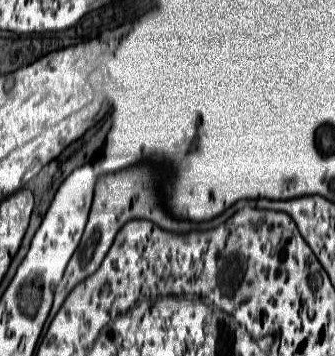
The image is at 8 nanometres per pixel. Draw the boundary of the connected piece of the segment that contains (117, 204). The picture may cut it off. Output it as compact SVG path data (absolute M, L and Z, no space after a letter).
M142 165L142 167L130 167L130 169L124 169L124 171L118 171L114 175L104 175L98 179L96 183L96 193L94 193L94 203L92 203L92 211L90 211L90 219L88 219L88 225L86 225L86 231L82 235L82 241L76 249L76 253L72 255L68 267L66 267L66 273L60 281L60 285L56 287L56 295L54 295L54 307L50 311L50 321L54 319L56 311L62 307L64 299L68 297L68 293L78 285L82 283L86 277L90 277L102 263L102 259L106 257L116 233L120 231L120 227L132 219L150 219L154 223L158 223L160 229L166 229L170 233L190 233L192 231L192 225L190 221L176 221L172 219L166 209L160 205L158 201L158 181L160 181L160 175Z

